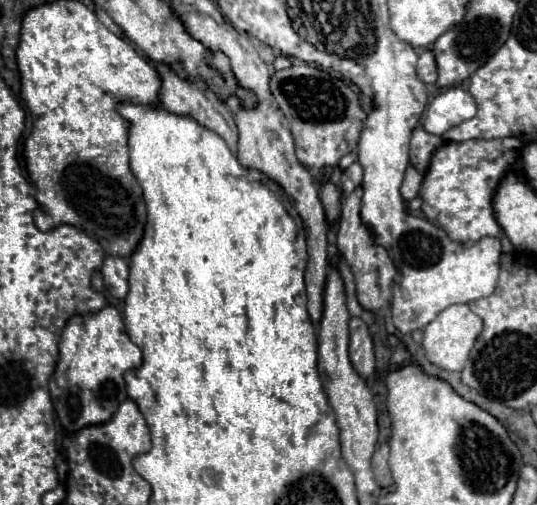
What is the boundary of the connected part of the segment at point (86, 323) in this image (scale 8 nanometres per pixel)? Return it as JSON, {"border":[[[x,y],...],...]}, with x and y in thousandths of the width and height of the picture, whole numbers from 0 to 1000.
{"border":[[[199,602],[184,618],[136,622],[117,650],[106,733],[91,756],[99,804],[121,859],[199,836],[236,788],[229,752],[233,733],[255,729],[263,717],[263,693],[236,665],[229,630],[214,606]]]}

